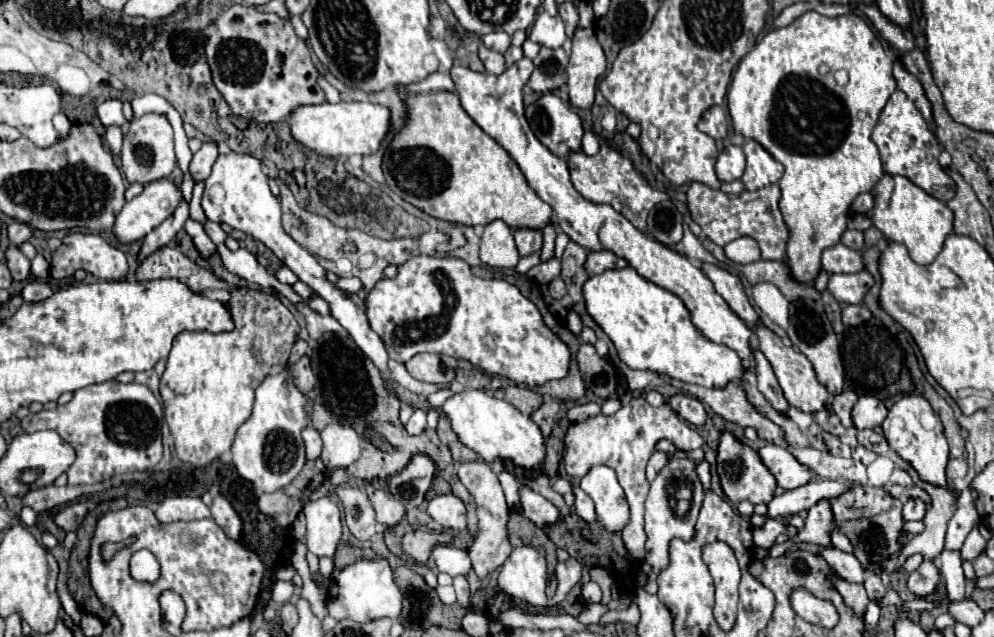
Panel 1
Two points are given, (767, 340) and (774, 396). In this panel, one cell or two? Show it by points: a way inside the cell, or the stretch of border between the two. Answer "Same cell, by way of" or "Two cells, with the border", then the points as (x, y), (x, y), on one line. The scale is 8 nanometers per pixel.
Two cells, with the border (755, 347), (760, 349), (766, 360), (770, 362), (770, 366), (778, 379), (778, 384), (782, 389), (782, 394), (790, 406)

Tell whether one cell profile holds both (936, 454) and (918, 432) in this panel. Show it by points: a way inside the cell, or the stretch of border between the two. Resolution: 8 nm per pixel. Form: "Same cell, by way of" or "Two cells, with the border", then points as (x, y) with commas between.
Same cell, by way of (933, 458)

